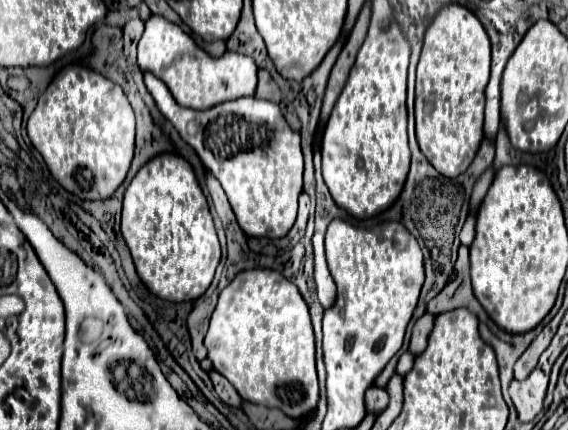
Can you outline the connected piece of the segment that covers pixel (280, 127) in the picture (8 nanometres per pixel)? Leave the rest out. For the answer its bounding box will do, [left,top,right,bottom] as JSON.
[144,73,304,237]

